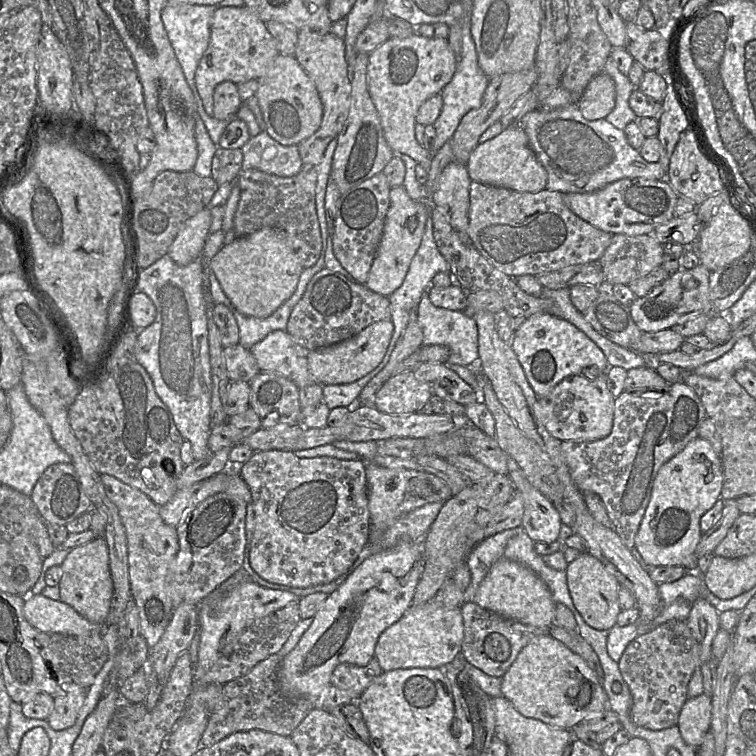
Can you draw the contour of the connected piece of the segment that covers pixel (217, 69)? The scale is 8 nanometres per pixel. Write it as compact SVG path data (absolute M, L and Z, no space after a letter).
M226 6L215 11L210 25L210 43L200 59L195 83L204 109L213 115L213 93L215 87L224 81L245 83L263 76L279 54L276 42L268 32L266 23L249 7Z

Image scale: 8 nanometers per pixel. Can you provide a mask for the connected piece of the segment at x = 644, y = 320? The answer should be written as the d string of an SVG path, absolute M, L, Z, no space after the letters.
M702 264L691 269L680 269L653 288L646 296L641 298L638 297L630 306L632 318L638 328L642 332L658 332L664 329L670 329L675 325L682 324L700 315L707 314L713 316L715 314L719 314L712 313L711 302L709 299L710 274L711 271Z

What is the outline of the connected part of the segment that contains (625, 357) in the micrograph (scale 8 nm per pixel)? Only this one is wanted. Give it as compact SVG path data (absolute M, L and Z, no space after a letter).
M584 324L583 332L603 351L609 367L622 367L628 371L647 366L656 370L661 364L655 355L642 355L621 347L597 332L591 324Z

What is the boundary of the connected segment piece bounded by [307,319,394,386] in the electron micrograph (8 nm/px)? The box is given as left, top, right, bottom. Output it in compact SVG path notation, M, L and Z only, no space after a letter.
M382 320L369 325L346 341L326 348L308 351L307 362L311 376L323 386L349 384L363 378L382 362L393 332L392 320Z

